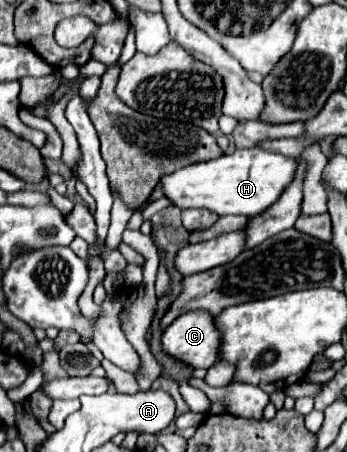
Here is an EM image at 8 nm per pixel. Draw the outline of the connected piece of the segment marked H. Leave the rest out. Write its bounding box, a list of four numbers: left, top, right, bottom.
[161,147,297,217]

